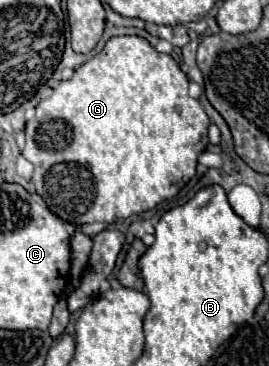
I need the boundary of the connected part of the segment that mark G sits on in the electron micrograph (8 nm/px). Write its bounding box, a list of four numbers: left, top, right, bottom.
[22,37,210,225]

